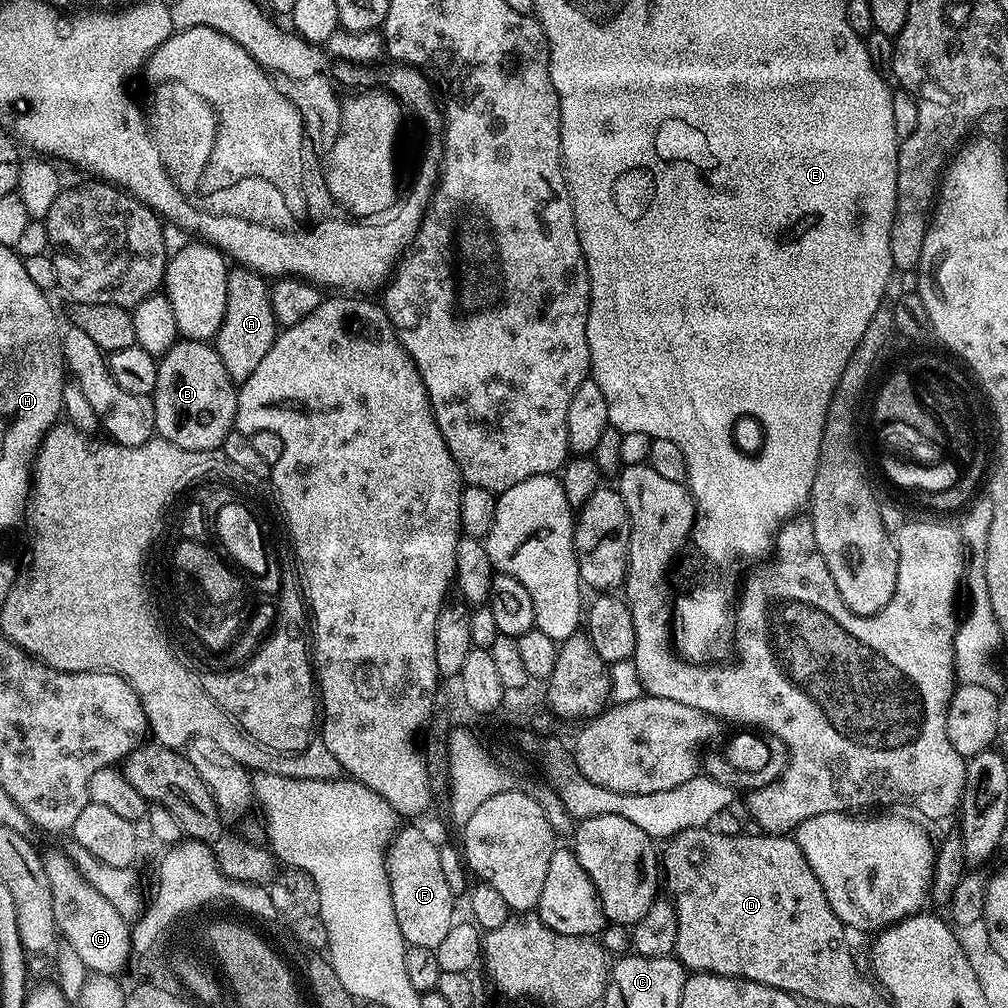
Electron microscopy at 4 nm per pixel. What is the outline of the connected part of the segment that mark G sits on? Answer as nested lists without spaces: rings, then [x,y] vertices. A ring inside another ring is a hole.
[[[64,853],[48,856],[44,861],[50,878],[54,918],[57,931],[66,938],[67,947],[75,950],[87,971],[95,975],[117,975],[131,953],[131,929],[118,910],[80,876],[76,865]]]

